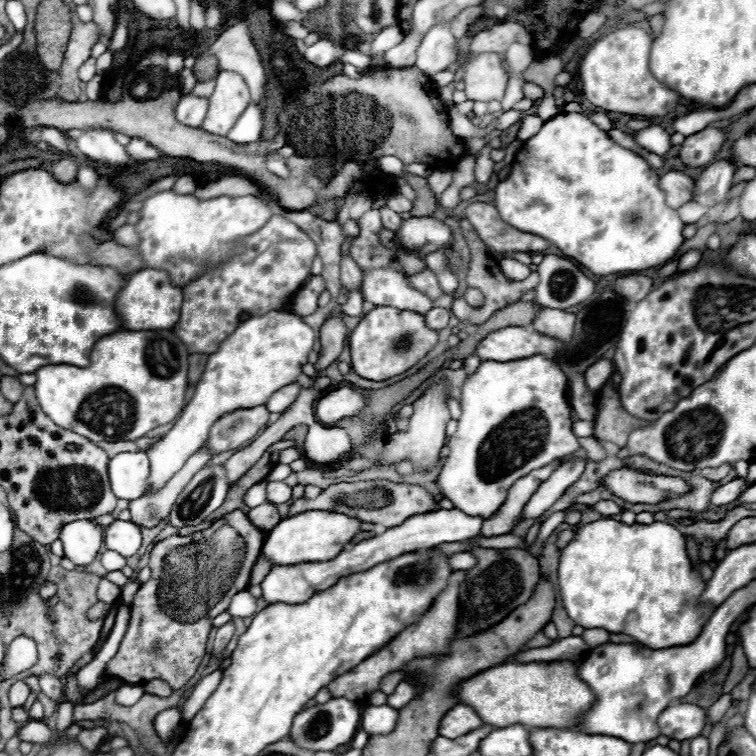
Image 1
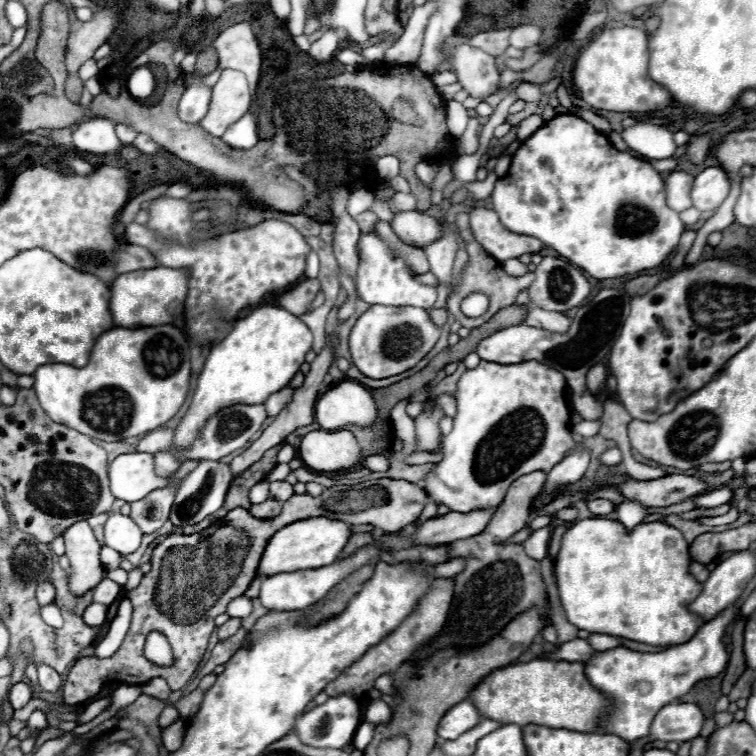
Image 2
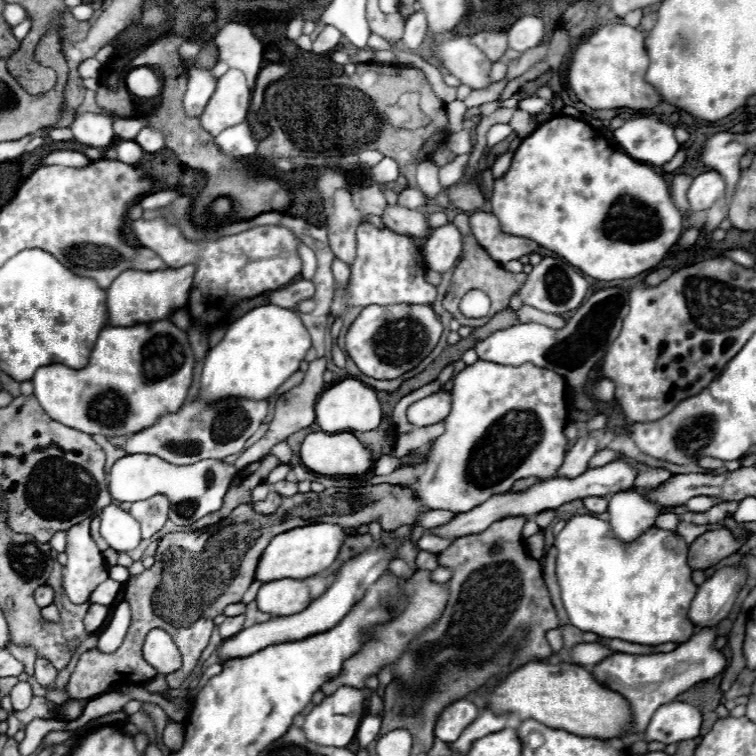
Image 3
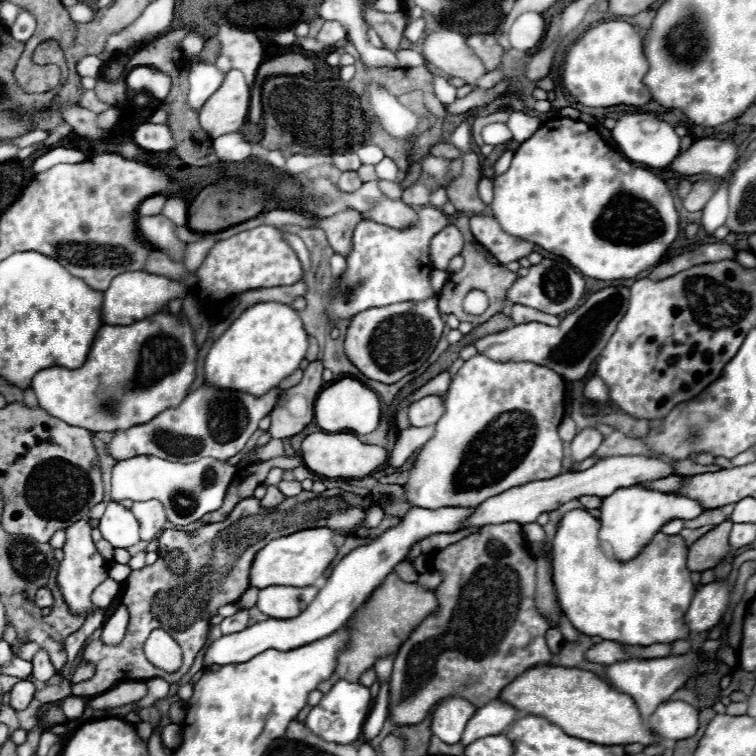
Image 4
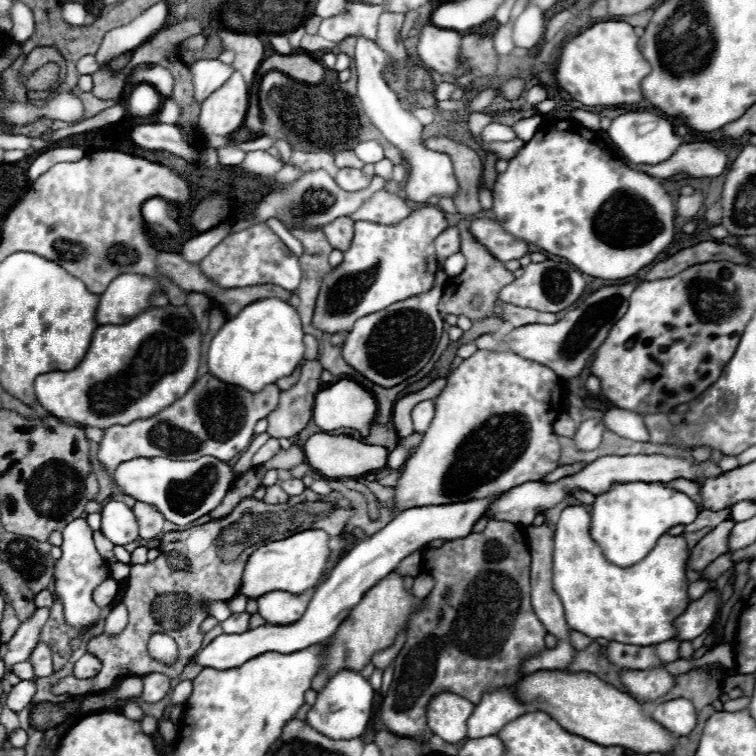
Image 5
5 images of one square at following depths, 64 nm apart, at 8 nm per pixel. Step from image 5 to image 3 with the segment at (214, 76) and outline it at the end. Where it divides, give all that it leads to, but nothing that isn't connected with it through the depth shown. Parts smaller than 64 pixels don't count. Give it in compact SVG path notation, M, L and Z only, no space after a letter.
M198 66L188 70L188 90L182 100L182 106L188 116L198 118L204 112L204 106L216 90L216 82L218 78L212 76L212 70L204 70Z

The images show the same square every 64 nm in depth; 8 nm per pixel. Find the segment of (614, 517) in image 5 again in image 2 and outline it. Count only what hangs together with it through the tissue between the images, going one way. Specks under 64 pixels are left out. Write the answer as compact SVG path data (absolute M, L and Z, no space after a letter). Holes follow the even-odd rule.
M728 488L714 490L714 492L708 492L708 494L702 494L702 496L694 498L696 508L716 508L716 506L722 506L730 500L732 500L732 492ZM622 500L620 504L616 504L614 510L616 522L620 522L626 530L634 530L638 524L644 524L644 516L648 516L648 508L642 506L636 500Z

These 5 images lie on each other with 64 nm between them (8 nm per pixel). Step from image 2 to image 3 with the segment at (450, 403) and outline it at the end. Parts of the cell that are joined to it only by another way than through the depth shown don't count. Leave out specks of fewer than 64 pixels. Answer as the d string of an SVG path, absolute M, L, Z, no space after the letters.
M436 392L432 396L426 396L418 402L414 402L408 408L408 420L414 426L428 426L444 420L450 414L450 394L448 392Z

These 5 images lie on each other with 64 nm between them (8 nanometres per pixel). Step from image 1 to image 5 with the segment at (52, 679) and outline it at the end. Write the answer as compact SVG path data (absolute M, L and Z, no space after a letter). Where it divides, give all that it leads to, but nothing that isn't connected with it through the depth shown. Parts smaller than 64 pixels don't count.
M38 642L38 646L34 648L32 656L30 656L30 662L34 666L34 674L38 678L44 678L44 676L50 676L54 672L52 668L52 652L50 652L50 646L44 644L44 642Z

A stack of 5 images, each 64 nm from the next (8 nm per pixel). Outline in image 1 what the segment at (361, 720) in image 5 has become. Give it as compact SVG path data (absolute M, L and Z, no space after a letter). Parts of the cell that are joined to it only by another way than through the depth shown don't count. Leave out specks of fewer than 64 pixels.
M332 698L326 704L316 704L314 708L302 710L296 714L290 738L304 750L336 750L342 744L348 744L360 726L360 706L348 698Z

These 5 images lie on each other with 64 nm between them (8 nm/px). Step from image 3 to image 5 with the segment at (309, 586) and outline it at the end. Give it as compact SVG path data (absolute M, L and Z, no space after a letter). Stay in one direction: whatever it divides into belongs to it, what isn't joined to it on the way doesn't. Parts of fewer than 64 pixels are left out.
M282 590L268 592L268 594L260 596L258 612L266 620L266 624L274 624L274 626L292 624L302 618L312 594L314 594L314 590L308 590L300 596L294 596L294 594L282 592Z

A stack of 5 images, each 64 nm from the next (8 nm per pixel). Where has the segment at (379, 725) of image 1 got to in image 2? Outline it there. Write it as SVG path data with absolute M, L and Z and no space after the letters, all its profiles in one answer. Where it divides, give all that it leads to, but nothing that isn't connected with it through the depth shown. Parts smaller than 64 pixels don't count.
M382 700L372 701L369 703L365 713L364 720L374 722L374 724L386 724L392 716L391 707Z

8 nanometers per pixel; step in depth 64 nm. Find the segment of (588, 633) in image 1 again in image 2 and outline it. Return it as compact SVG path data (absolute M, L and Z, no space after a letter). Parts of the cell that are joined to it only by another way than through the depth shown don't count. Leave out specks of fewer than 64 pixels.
M592 634L592 636L588 638L588 644L590 644L594 650L612 650L612 648L624 646L618 638L606 636L606 634Z

